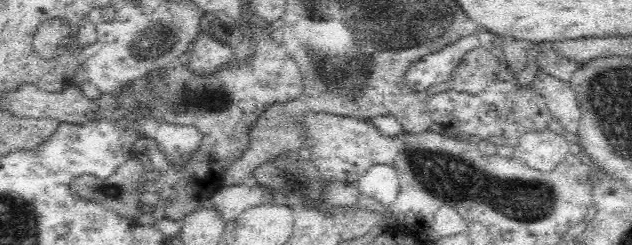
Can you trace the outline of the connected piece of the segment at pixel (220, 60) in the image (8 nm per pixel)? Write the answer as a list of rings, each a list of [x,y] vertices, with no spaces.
[[[208,34],[199,35],[191,45],[192,55],[187,66],[193,73],[215,73],[234,62],[231,47]]]

